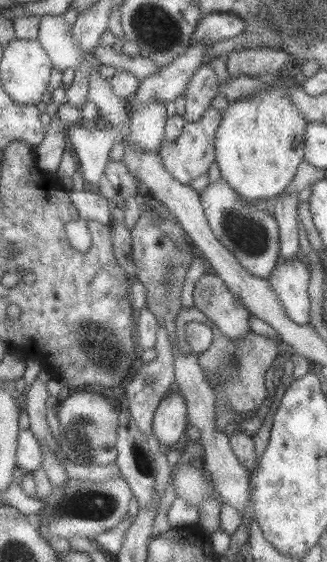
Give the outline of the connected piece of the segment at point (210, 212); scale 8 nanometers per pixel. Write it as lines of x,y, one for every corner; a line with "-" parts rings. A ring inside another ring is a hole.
222,178
201,191
201,203
208,227
214,236
236,257
242,268
256,278
267,279
278,264
279,229
274,213
263,211
259,203
249,203

